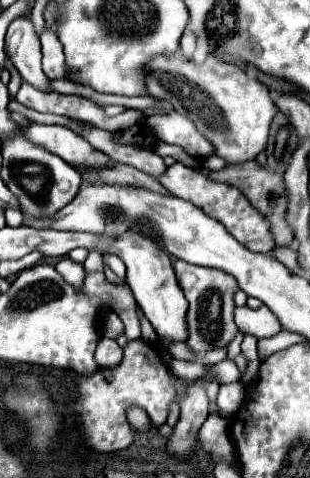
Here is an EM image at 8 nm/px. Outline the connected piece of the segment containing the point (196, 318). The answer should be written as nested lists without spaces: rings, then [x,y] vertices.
[[[177,259],[173,267],[175,267],[177,281],[185,293],[185,299],[189,301],[189,311],[187,311],[189,337],[185,341],[187,347],[195,355],[205,355],[207,351],[217,347],[227,347],[237,335],[237,325],[233,321],[233,307],[235,307],[233,295],[239,287],[235,285],[235,279],[223,271],[191,265],[181,259]]]

